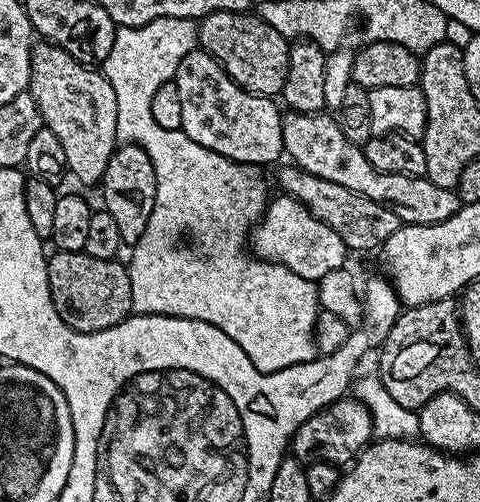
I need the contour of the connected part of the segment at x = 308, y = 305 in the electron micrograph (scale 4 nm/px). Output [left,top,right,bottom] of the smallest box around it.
[104,17,320,371]

